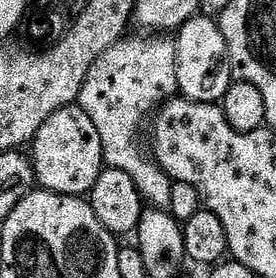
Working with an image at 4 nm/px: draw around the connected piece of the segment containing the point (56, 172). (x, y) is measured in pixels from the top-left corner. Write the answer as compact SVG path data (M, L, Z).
M78 105L64 107L49 117L48 127L36 136L33 172L38 186L60 197L90 196L103 177L103 146L97 125Z

